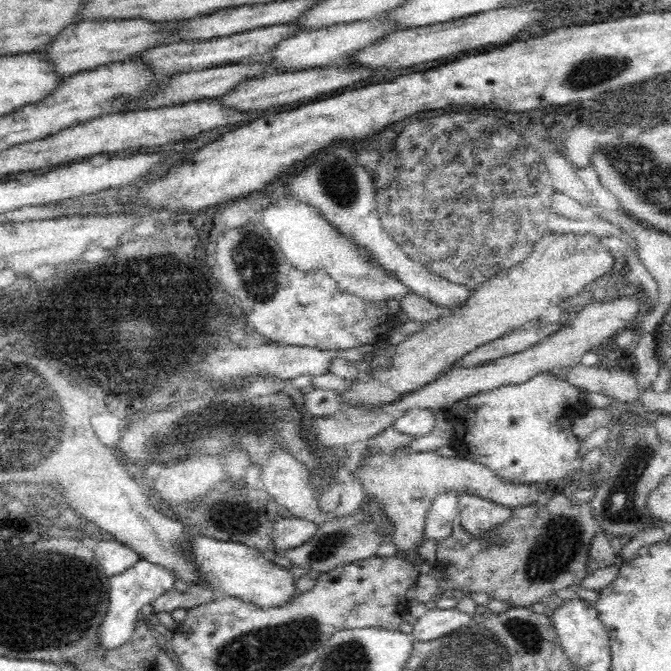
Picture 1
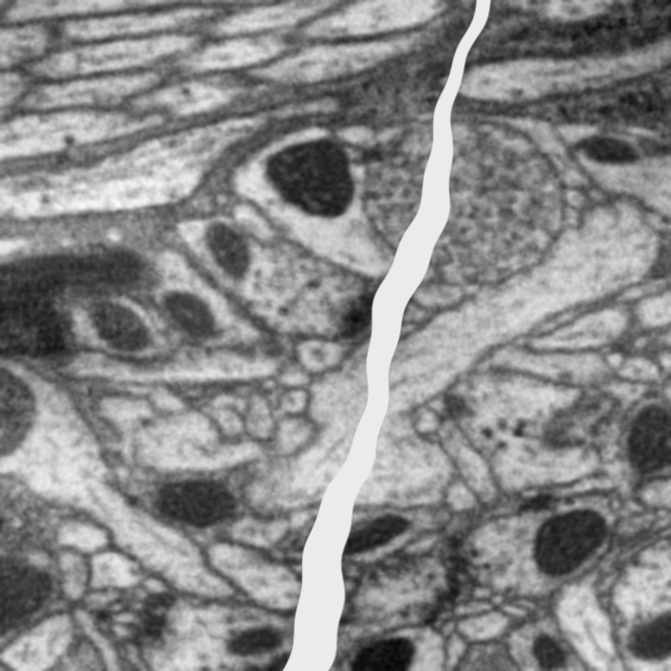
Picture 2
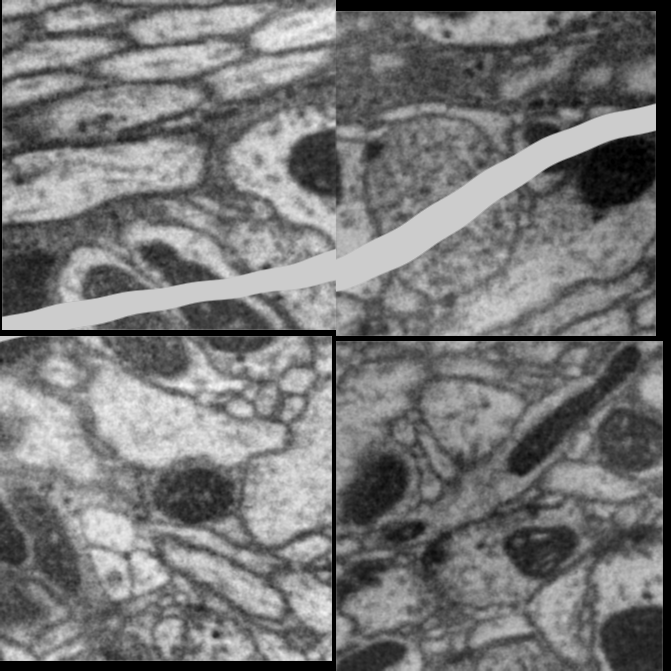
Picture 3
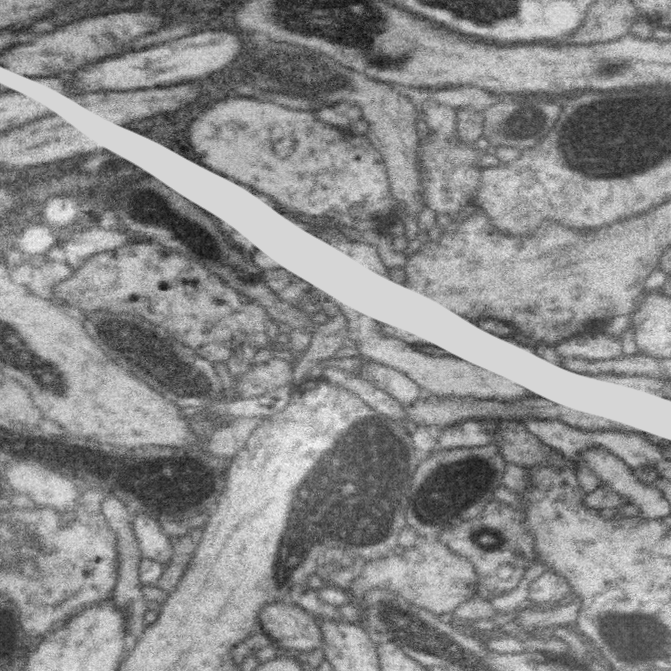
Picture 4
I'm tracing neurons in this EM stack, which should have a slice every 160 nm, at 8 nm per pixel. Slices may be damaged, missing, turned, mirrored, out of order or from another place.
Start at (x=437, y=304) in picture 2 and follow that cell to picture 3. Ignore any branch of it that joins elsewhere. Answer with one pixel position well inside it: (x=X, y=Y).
(x=398, y=298)

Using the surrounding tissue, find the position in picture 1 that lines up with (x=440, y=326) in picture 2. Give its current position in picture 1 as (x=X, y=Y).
(x=426, y=323)

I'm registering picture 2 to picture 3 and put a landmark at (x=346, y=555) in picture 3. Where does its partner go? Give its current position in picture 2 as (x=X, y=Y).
(x=371, y=540)

